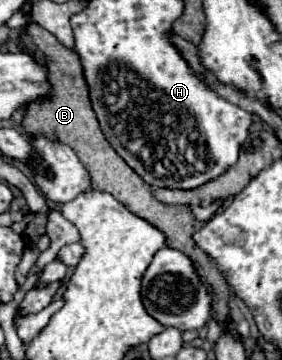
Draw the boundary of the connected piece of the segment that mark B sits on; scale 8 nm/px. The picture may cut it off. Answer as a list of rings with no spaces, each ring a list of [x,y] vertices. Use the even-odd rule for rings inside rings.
[[[30,23],[24,29],[20,45],[22,45],[24,51],[30,49],[32,55],[50,69],[50,83],[52,83],[50,99],[36,101],[36,103],[28,105],[28,109],[24,113],[24,121],[22,121],[22,127],[24,127],[26,135],[28,137],[44,135],[44,137],[50,137],[50,141],[62,141],[62,143],[66,143],[70,149],[74,149],[74,153],[78,155],[78,159],[82,161],[82,165],[90,171],[92,187],[94,189],[110,193],[128,211],[132,211],[134,215],[142,217],[144,221],[148,221],[156,229],[160,229],[166,235],[166,245],[168,247],[186,253],[186,257],[190,257],[190,261],[192,261],[198,277],[202,277],[202,283],[206,285],[206,289],[208,289],[208,293],[212,297],[212,317],[220,323],[222,331],[226,331],[228,323],[230,323],[230,311],[228,311],[230,289],[228,289],[222,273],[214,267],[214,263],[192,241],[192,233],[198,231],[200,223],[198,221],[188,221],[188,219],[194,219],[194,215],[190,213],[190,209],[184,207],[184,205],[176,205],[174,207],[174,205],[160,203],[152,195],[152,187],[146,185],[122,161],[122,157],[118,157],[118,153],[106,141],[106,137],[104,137],[104,133],[102,133],[102,129],[98,125],[98,119],[94,117],[92,105],[90,105],[88,85],[86,85],[86,79],[84,79],[84,69],[82,69],[80,57],[72,49],[64,47],[52,33],[48,33],[44,27],[40,27],[36,23]]]

